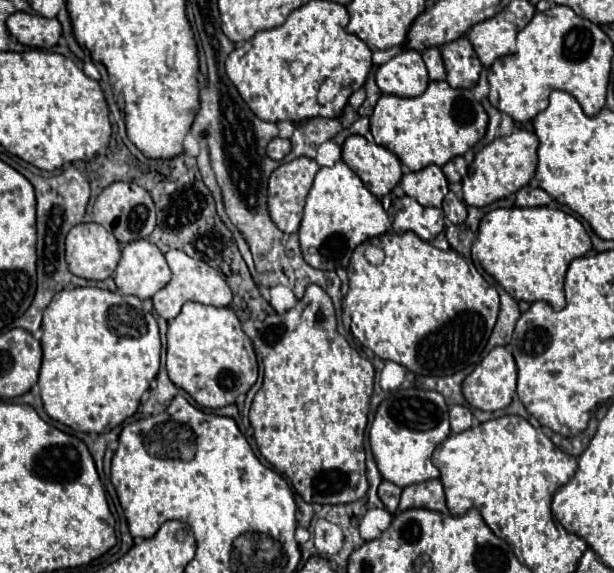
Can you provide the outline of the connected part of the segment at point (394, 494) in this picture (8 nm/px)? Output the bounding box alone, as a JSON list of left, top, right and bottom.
[378,481,402,513]

